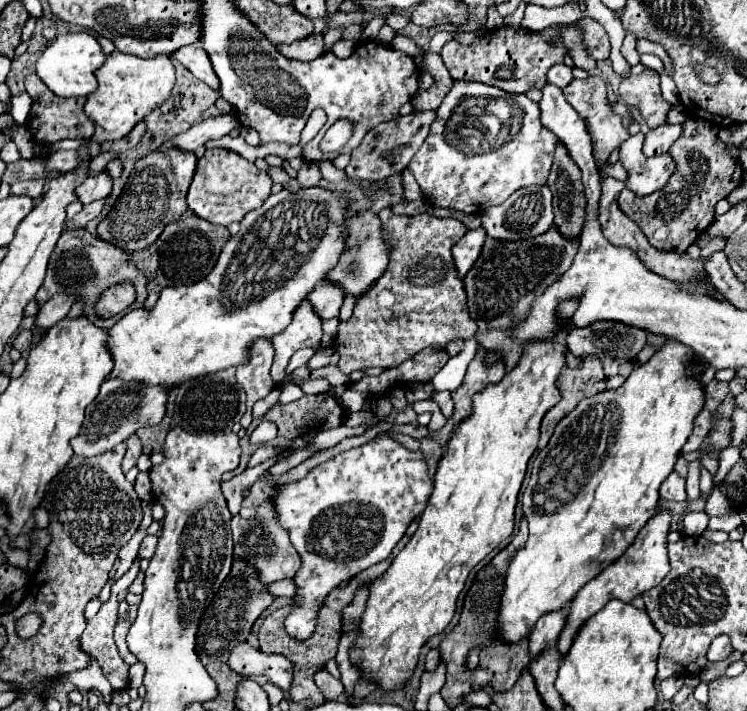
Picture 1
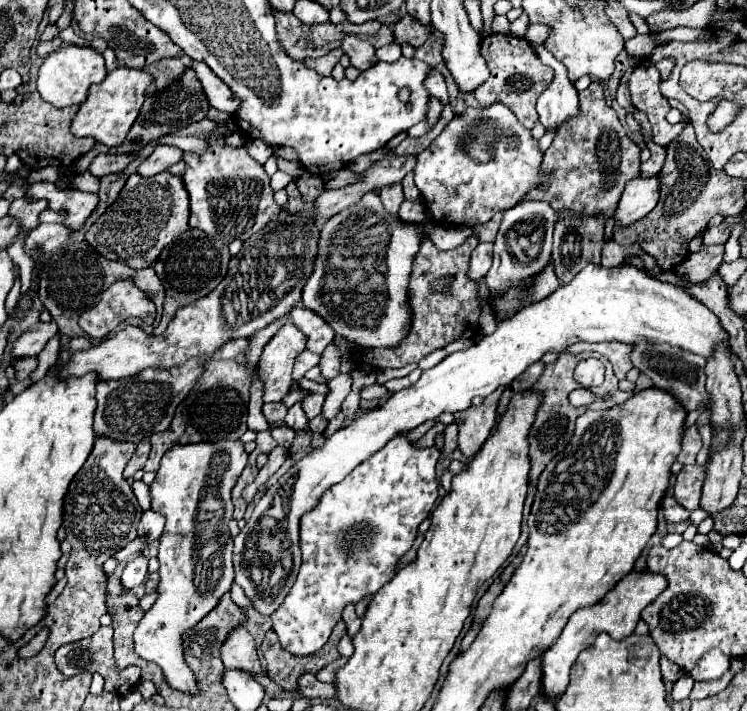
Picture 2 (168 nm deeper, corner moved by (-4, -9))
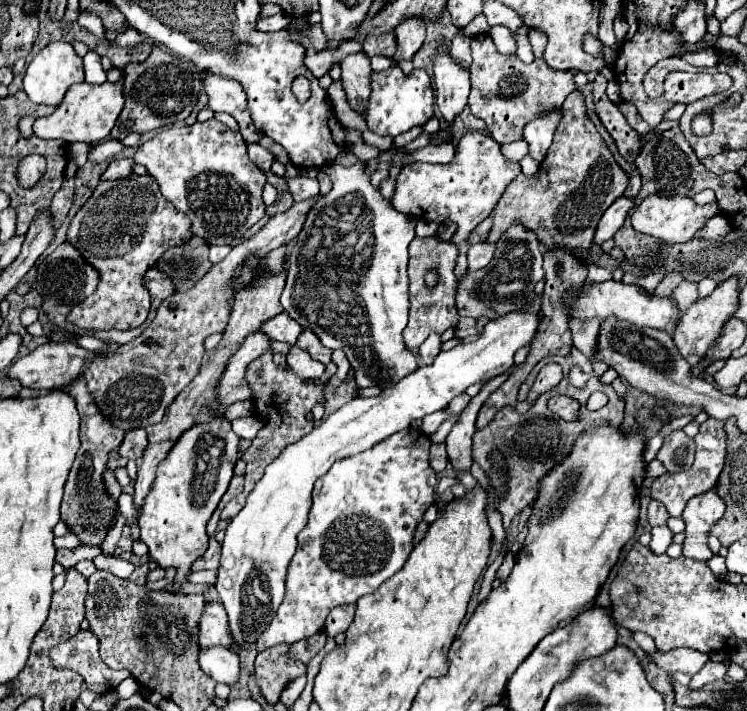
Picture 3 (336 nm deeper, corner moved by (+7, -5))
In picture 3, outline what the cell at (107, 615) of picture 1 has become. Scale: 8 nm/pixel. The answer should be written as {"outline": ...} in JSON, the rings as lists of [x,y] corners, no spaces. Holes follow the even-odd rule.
{"outline":[[[80,630],[68,642],[52,646],[50,660],[58,670],[78,672],[86,686],[96,694],[106,694],[114,690],[124,678],[132,676],[128,670],[112,670],[102,662],[98,654],[98,638],[92,630]]]}

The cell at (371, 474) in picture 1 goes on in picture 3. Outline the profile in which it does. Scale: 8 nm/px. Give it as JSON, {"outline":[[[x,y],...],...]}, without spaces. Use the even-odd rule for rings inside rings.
{"outline":[[[414,430],[414,438],[410,432],[392,434],[392,438],[378,442],[364,454],[336,462],[336,466],[332,466],[332,470],[316,482],[308,524],[298,534],[298,550],[288,568],[286,596],[268,628],[260,634],[258,650],[310,638],[324,628],[324,620],[332,608],[340,604],[354,604],[360,596],[372,594],[384,580],[392,578],[404,566],[408,554],[412,552],[414,530],[422,520],[424,510],[434,504],[438,478],[428,464],[428,448],[430,438],[422,430]]]}

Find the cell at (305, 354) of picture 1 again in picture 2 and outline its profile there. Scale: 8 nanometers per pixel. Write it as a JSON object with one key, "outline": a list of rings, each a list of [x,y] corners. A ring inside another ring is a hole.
{"outline":[[[303,306],[291,310],[291,322],[305,334],[307,348],[315,354],[321,354],[325,350],[325,346],[335,338],[335,332],[331,330],[331,326],[327,326],[327,322],[323,322],[323,318],[319,318],[315,312],[311,312]]]}

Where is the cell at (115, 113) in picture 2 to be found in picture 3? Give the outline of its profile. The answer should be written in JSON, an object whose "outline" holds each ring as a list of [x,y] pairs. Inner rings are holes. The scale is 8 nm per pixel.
{"outline":[[[120,78],[118,82],[104,82],[104,84],[76,84],[68,88],[68,94],[64,96],[64,102],[56,108],[56,112],[52,116],[46,118],[38,118],[34,122],[34,134],[46,140],[52,138],[60,138],[68,144],[72,142],[88,142],[88,144],[96,144],[102,142],[110,130],[114,128],[122,108],[124,108],[124,78]]]}

